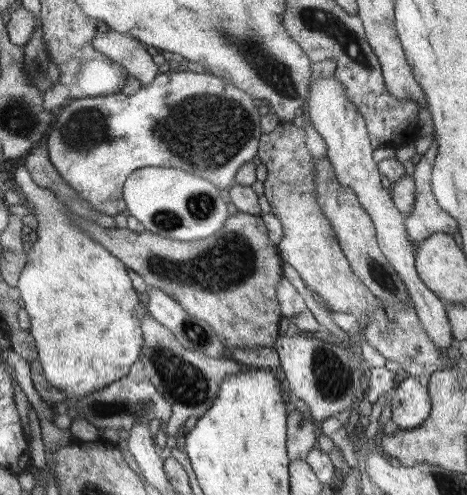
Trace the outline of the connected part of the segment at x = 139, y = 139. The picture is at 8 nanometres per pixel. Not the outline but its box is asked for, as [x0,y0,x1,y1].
[44,70,261,217]

